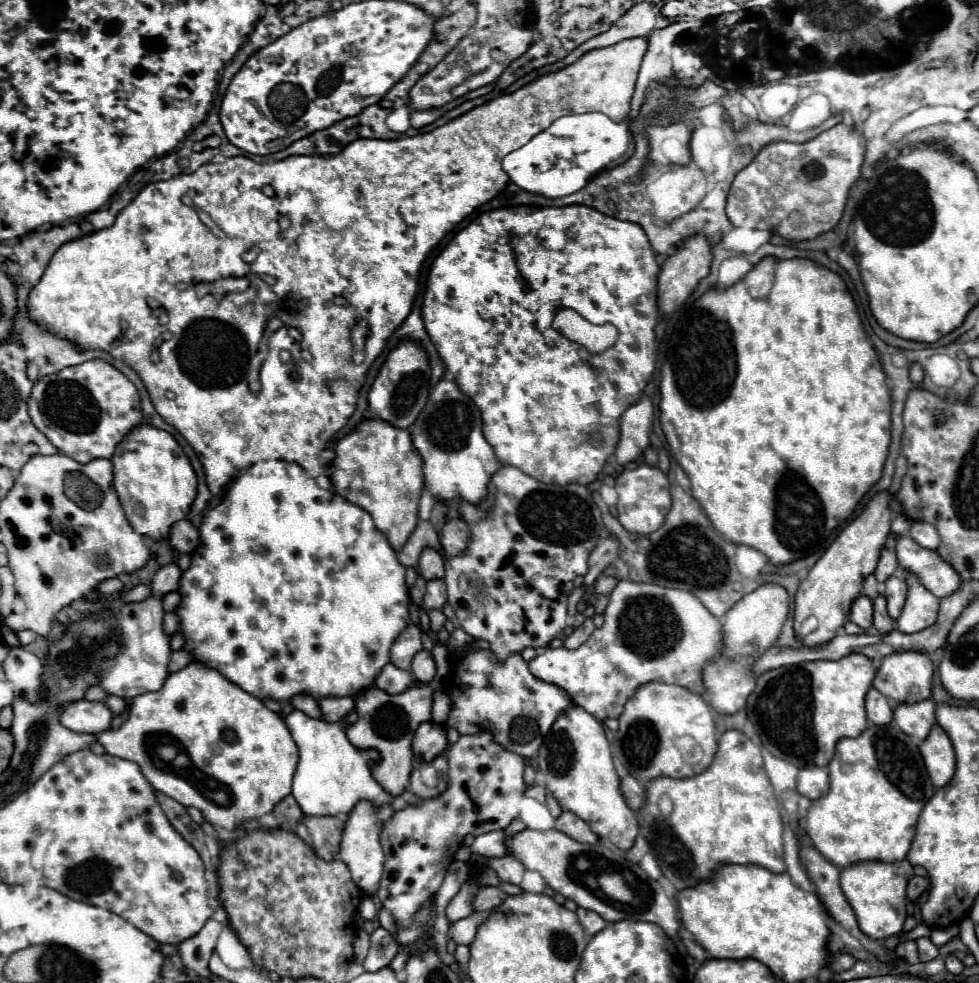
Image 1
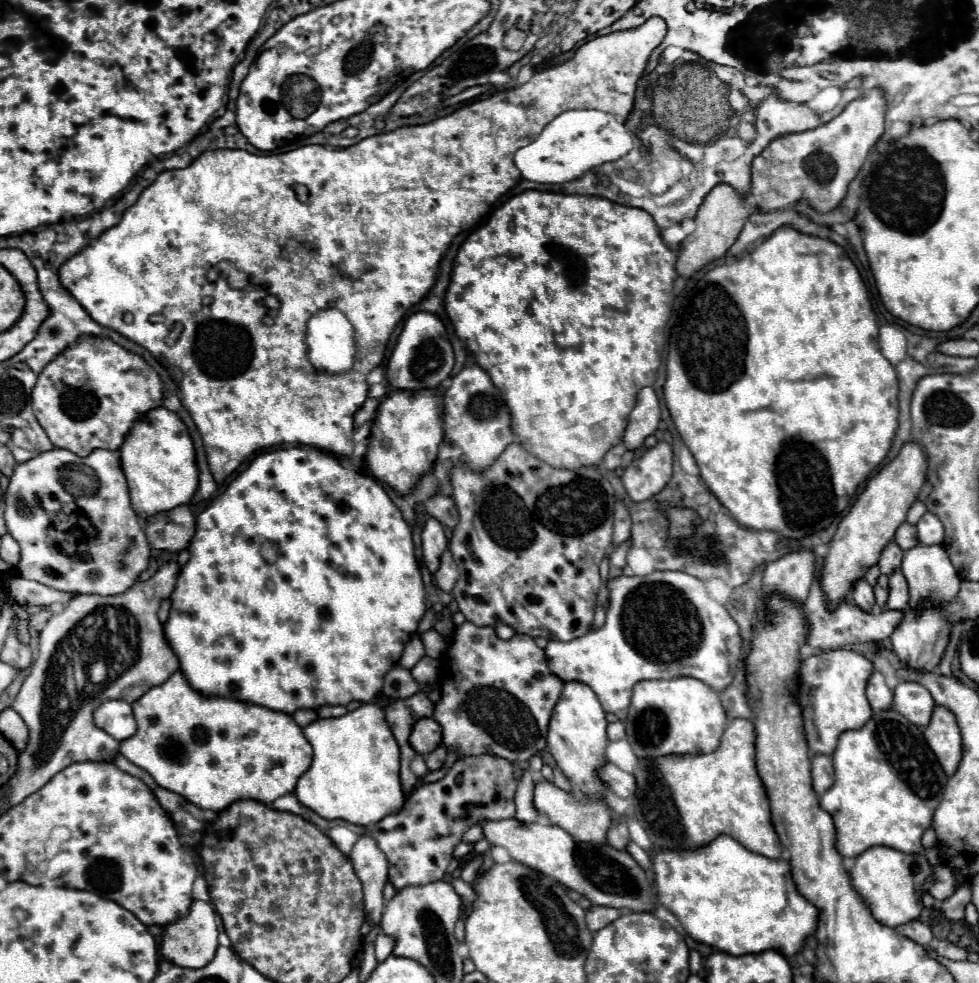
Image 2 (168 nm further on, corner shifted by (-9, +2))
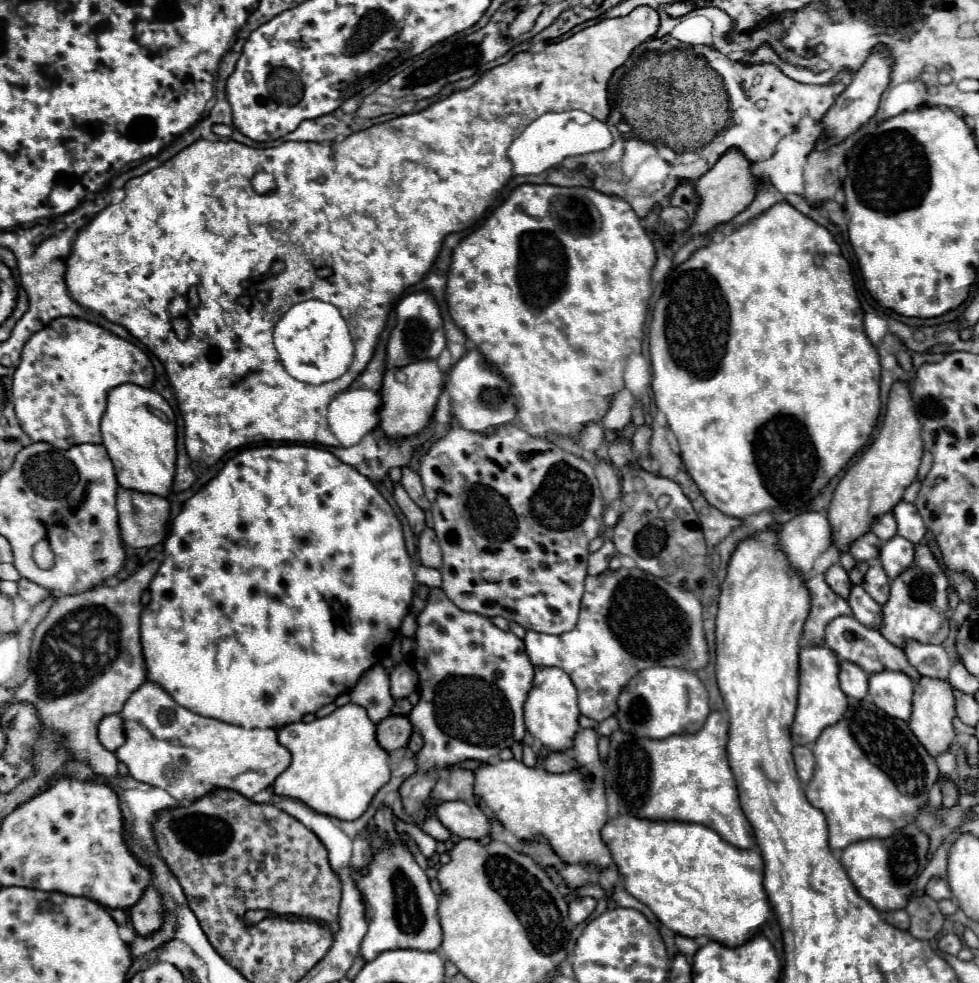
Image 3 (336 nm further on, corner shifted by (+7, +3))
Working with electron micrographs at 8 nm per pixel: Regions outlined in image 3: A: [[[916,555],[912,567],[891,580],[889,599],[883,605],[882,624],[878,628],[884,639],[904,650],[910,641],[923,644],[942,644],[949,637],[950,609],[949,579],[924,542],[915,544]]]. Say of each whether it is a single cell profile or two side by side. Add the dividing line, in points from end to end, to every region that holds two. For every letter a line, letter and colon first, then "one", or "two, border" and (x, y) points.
A: one

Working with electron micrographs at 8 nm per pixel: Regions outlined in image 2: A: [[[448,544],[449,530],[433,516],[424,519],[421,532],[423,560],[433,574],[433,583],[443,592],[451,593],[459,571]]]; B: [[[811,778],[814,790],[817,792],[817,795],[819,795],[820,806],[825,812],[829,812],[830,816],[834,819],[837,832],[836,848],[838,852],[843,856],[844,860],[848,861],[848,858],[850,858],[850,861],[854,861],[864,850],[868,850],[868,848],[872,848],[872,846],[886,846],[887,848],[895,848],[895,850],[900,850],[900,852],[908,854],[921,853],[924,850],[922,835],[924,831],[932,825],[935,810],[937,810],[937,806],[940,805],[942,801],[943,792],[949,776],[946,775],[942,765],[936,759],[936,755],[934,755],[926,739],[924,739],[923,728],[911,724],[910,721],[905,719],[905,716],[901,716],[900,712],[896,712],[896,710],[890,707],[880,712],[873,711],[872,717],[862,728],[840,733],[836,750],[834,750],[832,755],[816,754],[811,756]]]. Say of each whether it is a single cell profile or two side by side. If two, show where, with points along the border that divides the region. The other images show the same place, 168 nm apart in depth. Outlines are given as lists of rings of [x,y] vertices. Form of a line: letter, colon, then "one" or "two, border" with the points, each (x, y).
A: two, border (448, 549), (439, 556), (438, 567), (432, 573)
B: two, border (831, 755), (834, 779), (831, 785), (819, 795)

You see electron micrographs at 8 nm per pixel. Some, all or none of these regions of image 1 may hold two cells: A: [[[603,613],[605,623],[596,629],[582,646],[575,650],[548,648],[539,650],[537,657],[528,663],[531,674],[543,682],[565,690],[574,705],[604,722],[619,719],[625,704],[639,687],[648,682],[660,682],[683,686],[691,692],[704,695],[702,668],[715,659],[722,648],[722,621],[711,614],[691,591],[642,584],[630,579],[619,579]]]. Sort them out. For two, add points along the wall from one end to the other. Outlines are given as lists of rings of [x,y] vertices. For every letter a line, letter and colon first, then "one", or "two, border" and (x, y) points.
A: one

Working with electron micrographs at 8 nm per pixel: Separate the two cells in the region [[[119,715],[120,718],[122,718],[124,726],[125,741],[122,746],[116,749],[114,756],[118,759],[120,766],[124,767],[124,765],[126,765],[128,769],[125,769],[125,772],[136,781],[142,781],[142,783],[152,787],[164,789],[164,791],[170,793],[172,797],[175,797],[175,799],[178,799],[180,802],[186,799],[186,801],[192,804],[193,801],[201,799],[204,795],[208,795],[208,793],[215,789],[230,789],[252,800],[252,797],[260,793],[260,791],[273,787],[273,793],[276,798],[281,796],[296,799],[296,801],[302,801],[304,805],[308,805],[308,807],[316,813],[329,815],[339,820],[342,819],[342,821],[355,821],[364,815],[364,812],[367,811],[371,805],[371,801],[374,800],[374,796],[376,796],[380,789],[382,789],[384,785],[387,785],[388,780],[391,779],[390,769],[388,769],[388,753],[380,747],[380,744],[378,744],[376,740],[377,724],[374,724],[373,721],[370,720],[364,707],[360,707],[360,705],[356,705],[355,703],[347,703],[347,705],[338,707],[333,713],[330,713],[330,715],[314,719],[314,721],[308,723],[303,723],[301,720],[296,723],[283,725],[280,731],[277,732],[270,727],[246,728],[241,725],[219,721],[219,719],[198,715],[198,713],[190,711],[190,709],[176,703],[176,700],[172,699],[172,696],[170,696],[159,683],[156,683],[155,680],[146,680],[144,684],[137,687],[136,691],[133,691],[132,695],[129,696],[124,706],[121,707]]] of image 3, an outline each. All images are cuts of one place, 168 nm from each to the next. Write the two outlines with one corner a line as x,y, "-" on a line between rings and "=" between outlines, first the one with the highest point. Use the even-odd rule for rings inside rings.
146,680
137,687
121,707
119,715
124,726
125,741
116,749
114,756
120,766
126,765
128,769
125,772
136,781
164,789
180,802
186,799
192,804
215,789
230,789
252,800
260,791
272,787
276,778
292,762
292,753
280,744
275,729
246,728
198,715
176,703
155,680
=
355,703
308,723
283,725
277,732
278,741
292,753
292,762
273,783
275,797
302,801
312,811
342,821
359,819
391,779
388,753
378,744
376,731
377,724

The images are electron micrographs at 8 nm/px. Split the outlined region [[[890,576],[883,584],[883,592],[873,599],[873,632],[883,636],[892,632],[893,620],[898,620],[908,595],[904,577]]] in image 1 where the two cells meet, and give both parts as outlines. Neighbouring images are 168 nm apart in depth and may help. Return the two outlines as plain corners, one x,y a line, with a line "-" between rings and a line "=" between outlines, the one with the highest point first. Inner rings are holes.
890,576
883,584
883,595
886,598
887,613
893,620
898,620
908,595
908,585
904,577
=
881,593
872,601
874,607
873,632
876,632
876,634
881,636
889,634
894,628
893,619
891,619
889,613
887,613
886,598
883,593

